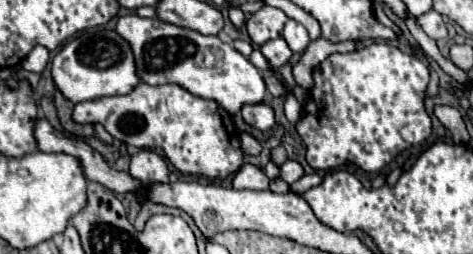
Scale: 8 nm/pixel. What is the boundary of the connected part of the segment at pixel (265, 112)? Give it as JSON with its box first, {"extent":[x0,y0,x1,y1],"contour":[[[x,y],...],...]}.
{"extent":[241,102,275,130],"contour":[[[265,102],[263,104],[247,104],[241,112],[243,112],[243,120],[257,130],[269,130],[275,126],[273,110]]]}

